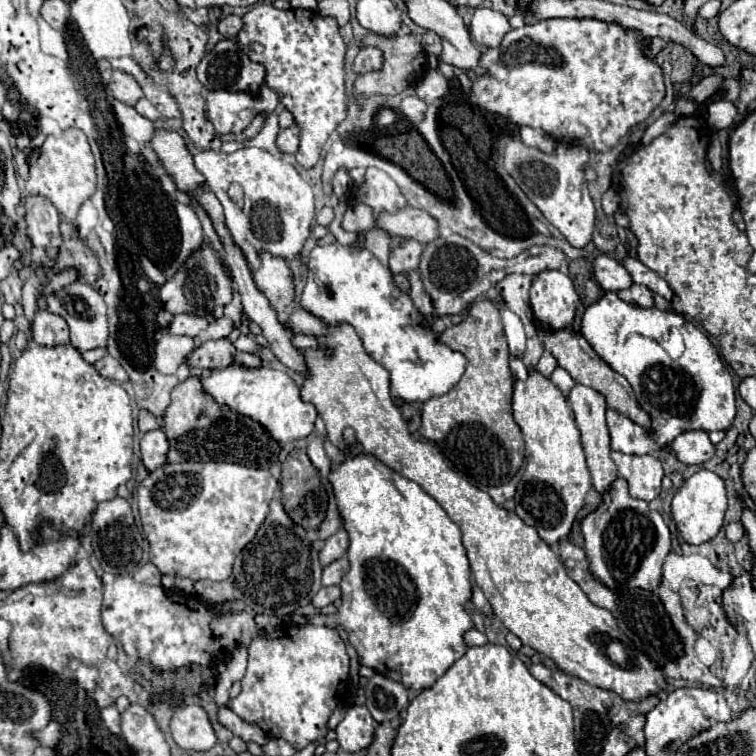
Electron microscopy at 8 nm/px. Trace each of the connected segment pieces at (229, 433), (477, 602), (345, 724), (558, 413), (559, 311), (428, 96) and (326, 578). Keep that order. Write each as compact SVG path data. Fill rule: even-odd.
M190 376L172 390L172 404L164 416L164 432L170 440L168 462L186 460L220 460L250 468L270 468L278 462L280 444L252 418L236 414L232 408L218 404L204 388L200 378ZM274 448L274 458L272 458Z
M476 584L472 586L472 604L474 604L482 614L486 614L486 616L494 616L492 608L490 608L490 604L488 604L488 600L486 600L486 596L482 594L482 590L480 590Z
M352 706L336 728L338 744L344 752L360 752L372 744L374 718L366 706Z
M536 370L530 372L526 382L516 380L512 408L526 442L526 470L514 496L514 512L528 526L536 528L538 536L546 544L554 546L570 536L576 514L584 506L584 498L592 488L592 478L580 444L580 432L562 392Z
M546 270L534 276L532 288L530 288L530 308L534 312L534 320L538 328L546 328L548 332L570 328L576 314L576 302L578 302L578 294L574 290L574 284L560 270Z
M428 70L426 76L418 82L418 86L414 88L416 94L426 100L426 102L432 102L436 98L442 98L448 94L448 80L440 74L440 70Z
M342 556L342 558L334 560L332 564L328 564L328 566L324 568L322 584L324 584L324 586L340 584L340 580L342 580L342 576L348 572L348 568L350 568L350 564L348 564L348 558L346 558L346 556Z

